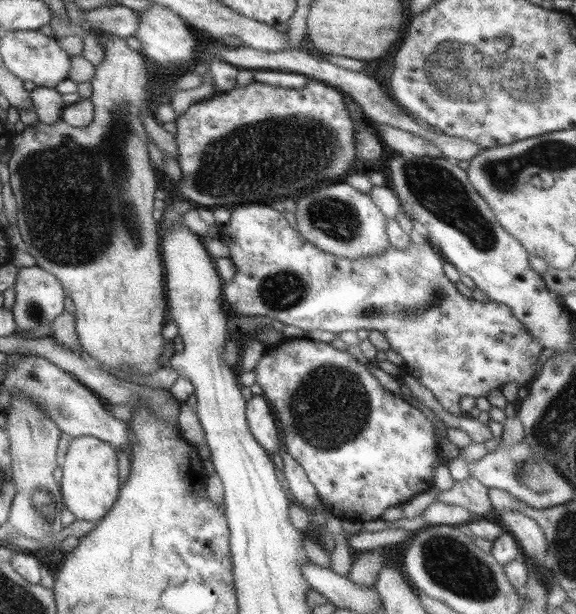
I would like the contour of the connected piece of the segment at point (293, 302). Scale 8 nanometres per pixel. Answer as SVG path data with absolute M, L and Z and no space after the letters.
M245 204L230 209L230 218L227 223L217 224L219 226L218 239L224 243L229 250L228 258L235 265L235 273L233 278L228 282L223 282L222 291L224 300L229 303L233 309L233 313L237 317L239 315L265 315L280 321L283 325L293 325L303 332L320 329L321 331L329 331L329 333L339 334L341 331L351 331L357 329L365 329L368 332L377 331L385 335L389 348L397 352L403 358L405 373L414 379L417 379L438 401L438 405L450 415L459 418L463 416L460 411L459 400L465 395L478 398L485 397L491 390L501 389L502 386L510 382L518 384L518 388L523 392L527 385L535 376L534 367L540 362L540 354L543 349L535 342L535 337L531 337L525 327L513 317L511 309L502 303L489 300L489 302L477 302L473 298L467 298L457 292L455 283L445 277L443 268L441 267L441 253L436 250L428 240L423 244L415 244L411 242L407 248L397 249L393 246L387 246L381 254L369 255L359 259L349 259L334 256L329 252L323 252L315 247L312 243L305 241L288 222L282 213L276 209L272 209L269 205L264 204Z

